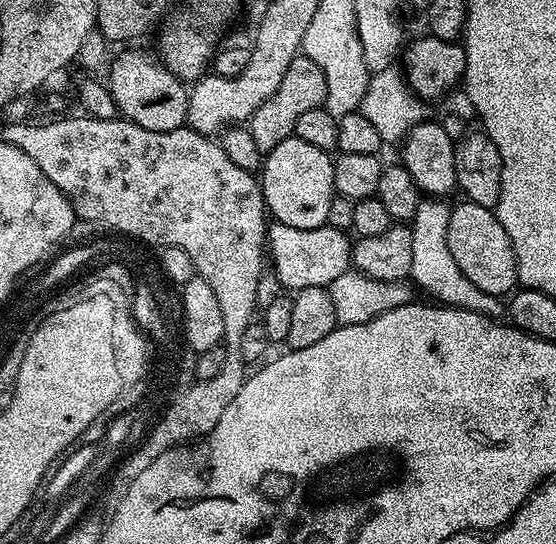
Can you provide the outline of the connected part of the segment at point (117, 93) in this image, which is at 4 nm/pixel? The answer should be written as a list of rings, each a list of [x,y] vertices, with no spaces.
[[[130,46],[122,51],[126,50],[115,60],[113,57],[108,64],[108,87],[119,113],[136,126],[144,126],[144,130],[167,132],[183,127],[190,101],[187,85],[162,67],[157,59],[149,60],[138,46]]]

